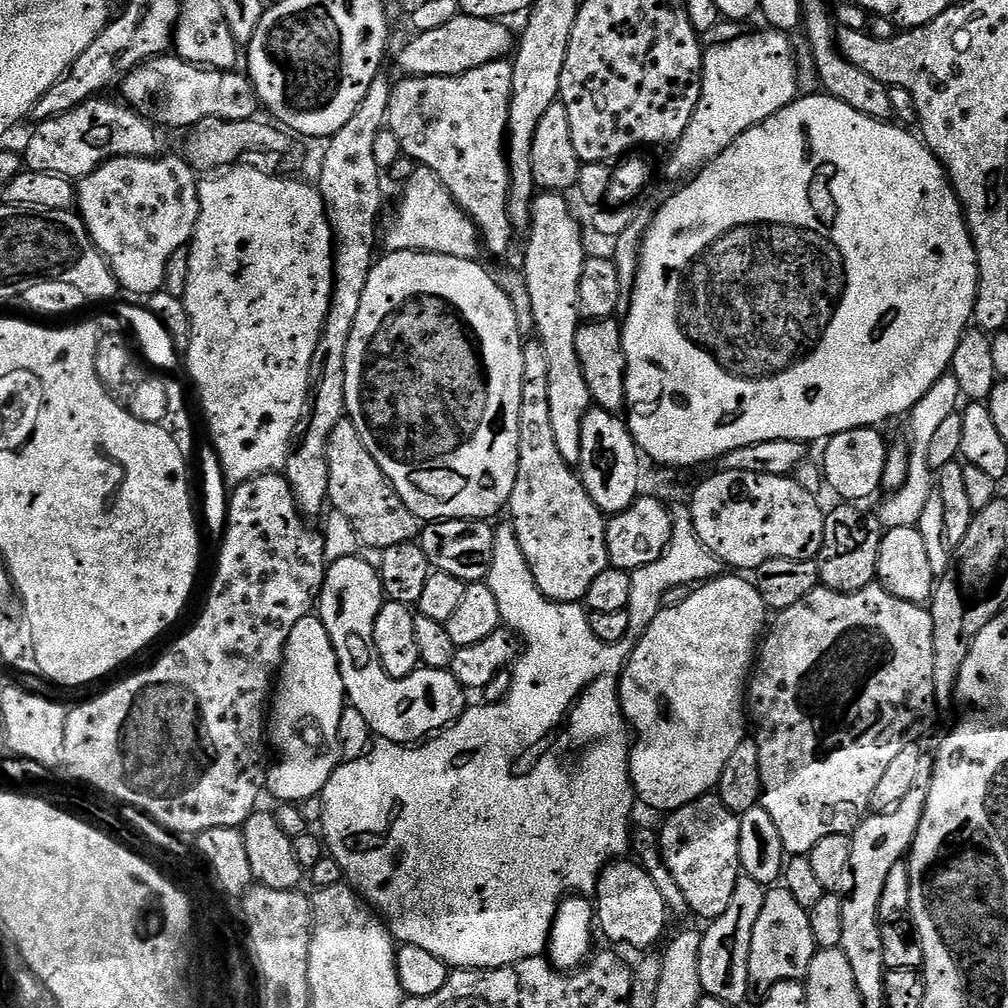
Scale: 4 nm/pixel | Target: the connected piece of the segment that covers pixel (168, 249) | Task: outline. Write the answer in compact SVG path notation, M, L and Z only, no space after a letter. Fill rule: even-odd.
M168 155L119 156L100 164L76 184L74 208L84 219L90 238L96 239L100 247L112 255L110 263L115 264L120 280L138 292L150 292L157 285L165 287L168 263L180 248L185 249L191 243L200 213L197 173L181 155Z

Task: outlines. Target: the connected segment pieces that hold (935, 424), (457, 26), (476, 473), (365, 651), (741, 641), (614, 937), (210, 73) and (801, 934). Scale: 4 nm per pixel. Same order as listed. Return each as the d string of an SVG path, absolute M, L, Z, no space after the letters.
M946 374L942 378L938 378L938 382L934 382L934 386L930 386L930 390L926 390L923 398L913 406L911 412L907 413L910 470L906 474L906 482L903 486L895 489L889 495L892 497L878 509L881 529L914 528L919 525L922 518L922 509L926 506L926 498L930 498L930 494L934 490L934 470L928 461L930 441L933 440L935 432L942 426L943 420L950 418L950 414L957 412L961 404L962 397L958 386L958 378Z
M463 14L446 22L446 26L438 26L438 30L426 30L413 35L413 40L400 52L400 68L409 77L414 76L460 76L464 72L474 70L478 66L486 66L495 60L511 57L514 52L514 34L499 19L484 19Z
M388 252L375 261L370 270L370 278L366 281L366 290L362 293L362 306L358 306L358 318L354 318L354 330L350 330L350 346L346 346L346 402L347 419L354 422L358 434L362 434L362 442L366 442L366 450L378 462L382 474L394 486L394 490L402 498L402 502L412 511L421 522L437 520L488 520L495 512L504 512L508 499L512 496L514 482L518 478L518 442L520 441L520 415L522 414L522 370L524 369L525 337L520 335L520 323L516 317L514 306L505 294L501 281L496 280L476 260L450 258L433 252Z
M359 555L347 556L331 561L324 573L324 584L320 587L318 597L318 615L330 634L330 642L336 651L338 666L344 683L344 695L347 703L366 718L368 725L379 739L389 740L395 744L415 745L443 732L456 723L456 719L469 707L466 689L456 681L454 674L447 668L417 668L414 674L406 678L390 678L382 666L374 646L374 624L382 606L386 602L384 587L375 563L367 564Z
M721 574L714 580L701 583L695 590L689 591L686 602L678 602L678 606L661 608L660 613L650 622L641 640L635 641L631 649L624 672L620 675L620 704L624 707L624 719L628 721L634 733L634 743L630 748L630 767L632 769L632 787L635 795L648 808L656 812L671 814L682 806L694 802L700 796L707 796L720 783L722 770L726 770L726 762L730 762L730 754L738 750L738 746L746 738L746 685L750 679L750 669L758 652L758 645L766 632L766 621L770 610L764 605L762 594L751 579L743 580L740 574Z
M616 858L600 872L594 893L594 920L612 944L625 944L628 948L652 950L660 940L664 927L670 924L668 907L654 886L654 878L638 862Z
M174 54L155 56L145 64L138 65L130 75L124 77L123 103L134 109L139 116L144 116L157 126L165 129L182 128L189 130L204 118L220 118L228 120L251 120L257 115L259 100L253 90L252 81L247 75L234 70L218 71L216 69L201 68L185 62Z
M772 886L764 893L762 914L758 914L758 922L754 922L754 934L750 938L750 958L748 959L748 987L753 993L769 992L778 982L791 980L803 981L810 970L810 962L817 954L814 933L810 930L808 909L798 906L798 901L790 895L790 890L783 886Z

